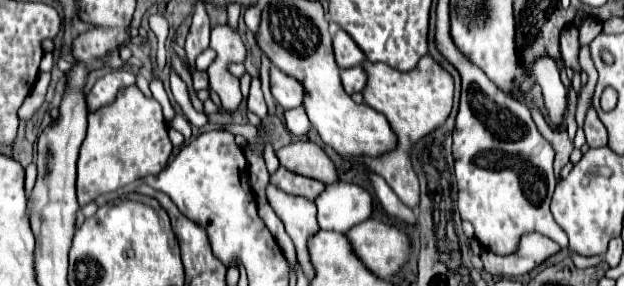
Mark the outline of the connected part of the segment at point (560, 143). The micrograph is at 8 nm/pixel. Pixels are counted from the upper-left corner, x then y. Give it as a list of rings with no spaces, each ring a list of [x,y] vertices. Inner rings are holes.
[[[529,106],[529,108],[531,108],[531,112],[533,112],[533,120],[535,120],[535,124],[537,124],[541,136],[543,136],[543,138],[545,138],[555,150],[556,154],[553,168],[555,176],[559,178],[561,168],[569,162],[569,154],[571,154],[574,149],[574,143],[569,140],[565,128],[559,128],[559,130],[551,128],[551,126],[547,124],[545,116],[543,116],[537,108],[533,108],[533,106]]]

